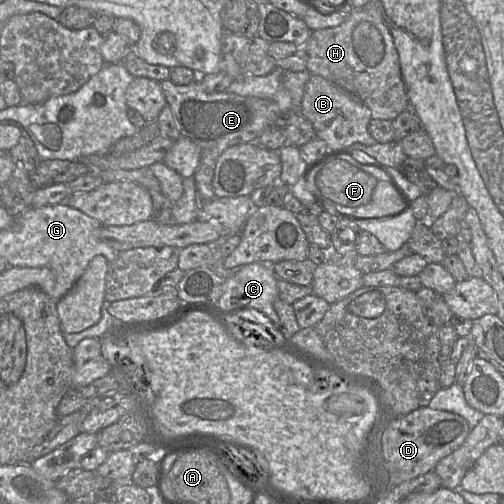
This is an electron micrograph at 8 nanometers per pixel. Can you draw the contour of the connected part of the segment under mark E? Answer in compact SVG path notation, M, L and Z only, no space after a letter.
M170 79L159 83L181 136L192 140L200 149L200 163L193 175L200 205L216 197L212 180L217 159L223 151L237 144L257 142L262 132L273 125L281 112L285 112L275 102L267 99L241 96L228 91L206 92L199 80L188 85L177 85Z

